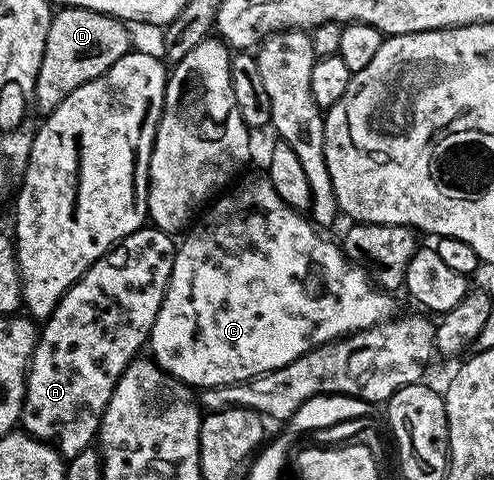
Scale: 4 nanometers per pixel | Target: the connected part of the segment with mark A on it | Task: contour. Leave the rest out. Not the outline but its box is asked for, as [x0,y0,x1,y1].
[20,228,177,458]

